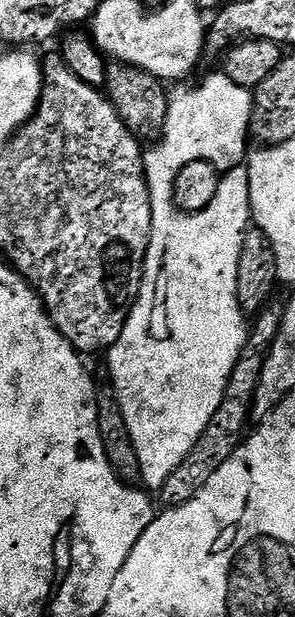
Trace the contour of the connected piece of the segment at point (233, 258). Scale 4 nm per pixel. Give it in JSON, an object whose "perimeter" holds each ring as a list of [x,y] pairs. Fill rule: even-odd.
{"perimeter":[[[218,71],[215,77],[204,78],[199,85],[185,85],[169,90],[168,119],[166,120],[166,125],[162,128],[162,136],[157,143],[151,144],[144,153],[146,186],[150,192],[150,206],[152,207],[150,246],[148,247],[146,262],[142,268],[142,286],[138,292],[138,301],[132,307],[132,311],[124,323],[124,331],[120,335],[120,339],[108,351],[108,357],[110,357],[110,377],[108,377],[108,381],[109,384],[114,386],[116,395],[120,399],[120,411],[124,411],[124,423],[128,423],[128,435],[132,435],[132,443],[136,447],[136,459],[140,459],[141,484],[150,491],[160,491],[164,487],[168,475],[172,475],[172,471],[176,471],[176,467],[180,467],[180,463],[184,463],[184,459],[188,459],[188,451],[192,451],[192,447],[196,447],[200,435],[204,435],[204,427],[208,427],[208,423],[212,423],[212,415],[216,415],[220,403],[224,400],[224,391],[230,382],[232,367],[236,367],[248,336],[248,317],[242,311],[242,304],[238,302],[236,279],[238,278],[238,268],[240,267],[240,247],[244,243],[246,230],[251,228],[252,225],[250,194],[245,191],[239,191],[239,193],[220,191],[216,195],[216,199],[212,199],[212,203],[208,203],[206,209],[201,209],[195,213],[185,213],[183,209],[174,204],[174,184],[178,178],[178,172],[184,167],[188,167],[188,163],[218,159],[214,157],[224,156],[226,148],[233,143],[234,137],[243,136],[245,138],[249,134],[250,116],[254,110],[254,98],[251,90],[232,83],[232,79],[228,79],[225,72],[222,71]]]}

